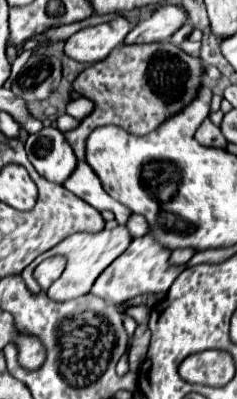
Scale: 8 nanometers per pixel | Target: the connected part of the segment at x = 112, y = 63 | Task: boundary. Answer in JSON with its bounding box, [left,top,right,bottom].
[63,41,205,161]

